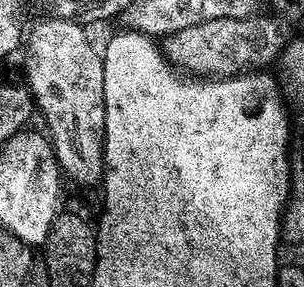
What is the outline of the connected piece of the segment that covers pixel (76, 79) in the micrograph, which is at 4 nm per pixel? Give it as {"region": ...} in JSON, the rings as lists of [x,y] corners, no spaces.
{"region":[[[43,17],[25,35],[27,79],[38,111],[47,122],[46,134],[55,151],[60,172],[68,180],[91,187],[103,177],[103,126],[105,125],[105,73],[98,46],[91,44],[84,24],[74,19]]]}

